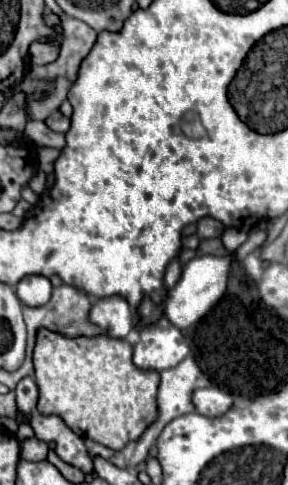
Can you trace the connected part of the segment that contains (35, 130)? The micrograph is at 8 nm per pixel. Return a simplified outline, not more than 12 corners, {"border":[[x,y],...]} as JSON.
{"border":[[33,121],[25,133],[43,147],[65,147],[65,135],[47,129],[43,121]]}

